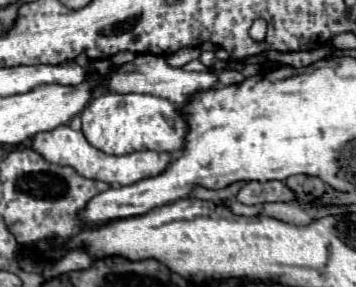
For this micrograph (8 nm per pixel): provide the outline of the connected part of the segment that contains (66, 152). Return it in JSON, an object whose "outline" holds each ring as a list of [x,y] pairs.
{"outline":[[[60,125],[52,131],[44,131],[44,133],[34,135],[32,149],[36,153],[40,153],[48,163],[74,167],[80,175],[86,175],[88,179],[98,179],[98,181],[104,181],[104,183],[110,183],[110,185],[132,185],[140,179],[160,175],[172,159],[168,153],[156,153],[156,151],[138,151],[138,153],[120,155],[120,157],[106,155],[106,153],[94,149],[86,141],[82,131],[74,131],[70,125]]]}

